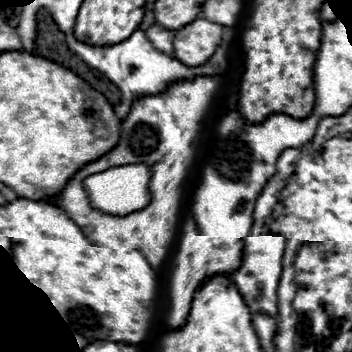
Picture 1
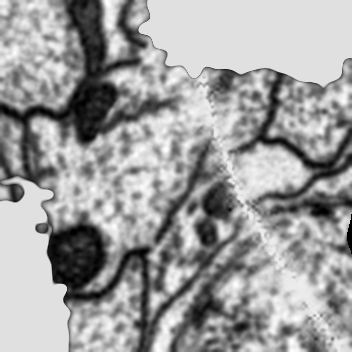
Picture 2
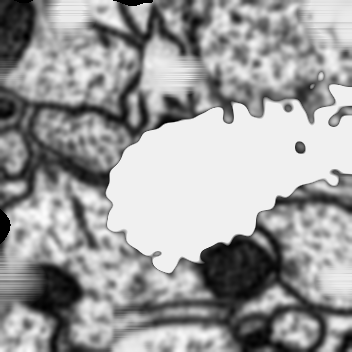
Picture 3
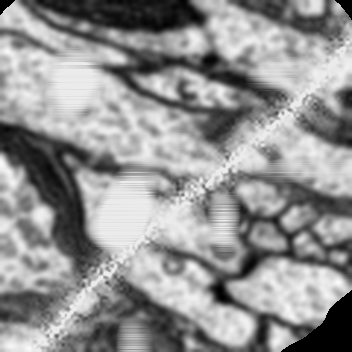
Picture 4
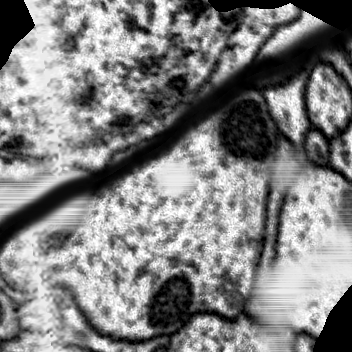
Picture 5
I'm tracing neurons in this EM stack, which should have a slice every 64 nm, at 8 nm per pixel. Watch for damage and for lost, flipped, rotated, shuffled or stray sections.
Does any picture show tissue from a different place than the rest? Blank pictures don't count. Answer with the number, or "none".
4

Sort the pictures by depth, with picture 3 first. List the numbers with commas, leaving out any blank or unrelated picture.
3, 2, 5, 1

